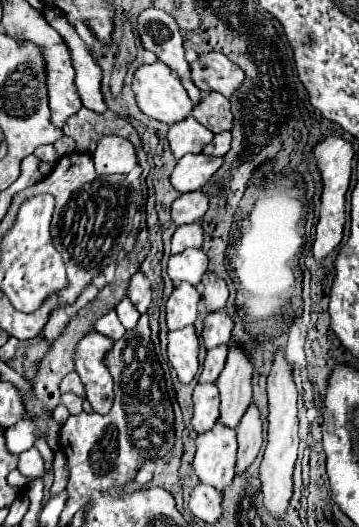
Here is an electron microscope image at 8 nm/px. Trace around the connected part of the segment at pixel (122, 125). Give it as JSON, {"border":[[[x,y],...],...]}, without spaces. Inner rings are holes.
{"border":[[[81,108],[77,114],[67,118],[67,122],[63,124],[63,130],[67,136],[71,136],[77,142],[74,152],[90,154],[95,151],[97,140],[103,134],[119,134],[135,144],[139,164],[147,166],[147,154],[141,146],[137,130],[133,128],[133,124],[127,118],[119,116],[117,112],[107,110],[107,112],[99,114],[99,112]]]}

